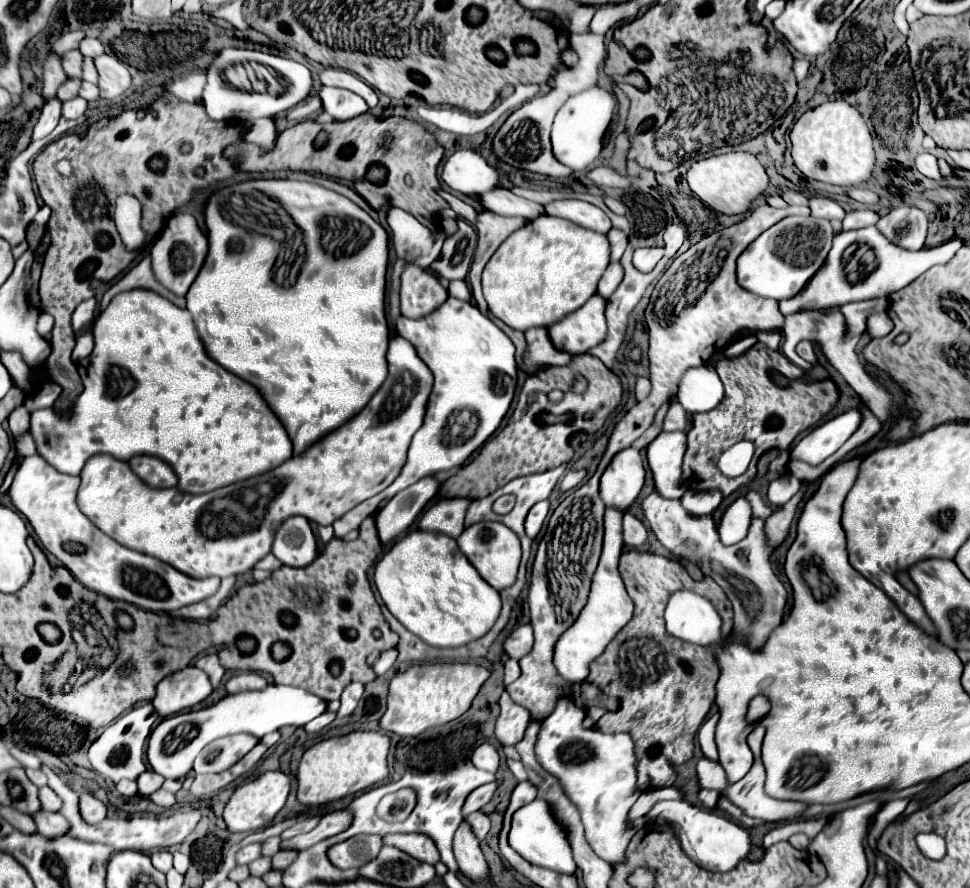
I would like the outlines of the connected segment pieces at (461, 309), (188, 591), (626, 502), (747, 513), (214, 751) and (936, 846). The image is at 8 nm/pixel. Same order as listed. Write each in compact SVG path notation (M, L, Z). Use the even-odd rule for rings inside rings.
M449 295L447 301L427 317L399 317L395 331L399 337L405 337L411 345L415 345L419 357L435 377L425 423L411 441L409 457L401 475L385 491L359 503L341 519L337 519L333 523L335 537L343 537L357 529L365 517L375 515L381 509L383 501L395 497L401 489L413 485L421 477L463 465L467 457L497 431L513 401L517 383L515 345L493 321L479 313L475 305ZM495 373L499 373L499 379L505 379L505 385L499 385L501 393L493 391Z
M31 455L21 459L9 495L13 505L33 525L43 547L53 553L81 585L109 599L121 599L147 611L175 611L215 595L221 581L219 577L187 577L171 565L145 553L127 549L99 531L77 507L79 481L79 477L59 473L55 467L43 461L43 457Z
M635 447L619 451L601 475L599 493L605 505L627 509L639 495L645 479L643 459Z
M737 497L733 503L727 505L727 509L721 515L719 521L719 535L723 543L737 543L739 539L743 539L743 535L747 535L749 525L751 525L753 513L751 513L751 505L745 497Z
M237 733L215 739L199 753L193 769L195 773L221 773L235 765L241 757L245 757L257 743L259 739L251 737L249 733Z
M920 833L915 840L920 851L929 859L939 860L946 855L945 840L935 833Z

